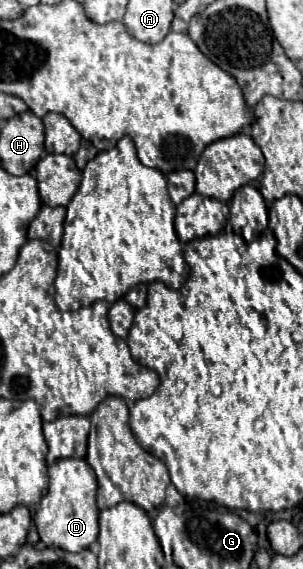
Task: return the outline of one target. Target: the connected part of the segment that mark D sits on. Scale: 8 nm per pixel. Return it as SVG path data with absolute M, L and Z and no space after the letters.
M65 458L49 466L49 492L41 498L33 516L39 538L47 546L57 546L67 552L81 552L89 548L99 534L97 526L97 478L93 468L83 458Z

